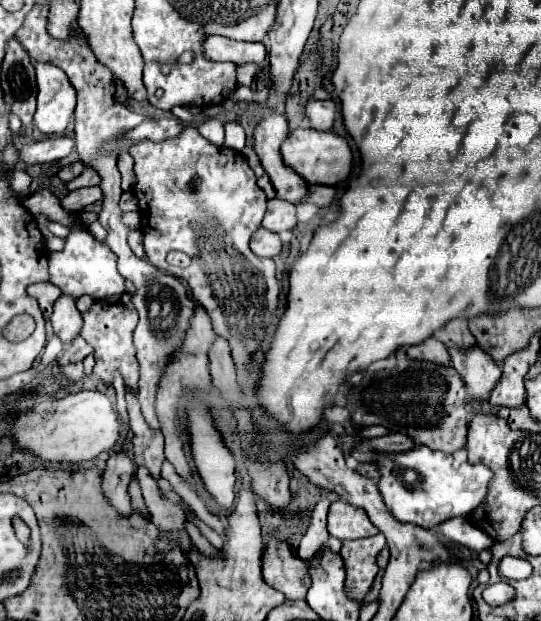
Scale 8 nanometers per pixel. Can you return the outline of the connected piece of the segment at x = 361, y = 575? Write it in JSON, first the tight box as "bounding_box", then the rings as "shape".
{"bounding_box":[341,534,385,602],"shape":[[[377,534],[367,540],[349,540],[341,546],[341,558],[345,562],[345,590],[353,594],[359,602],[369,592],[379,568],[375,564],[375,556],[385,546],[385,536]]]}

